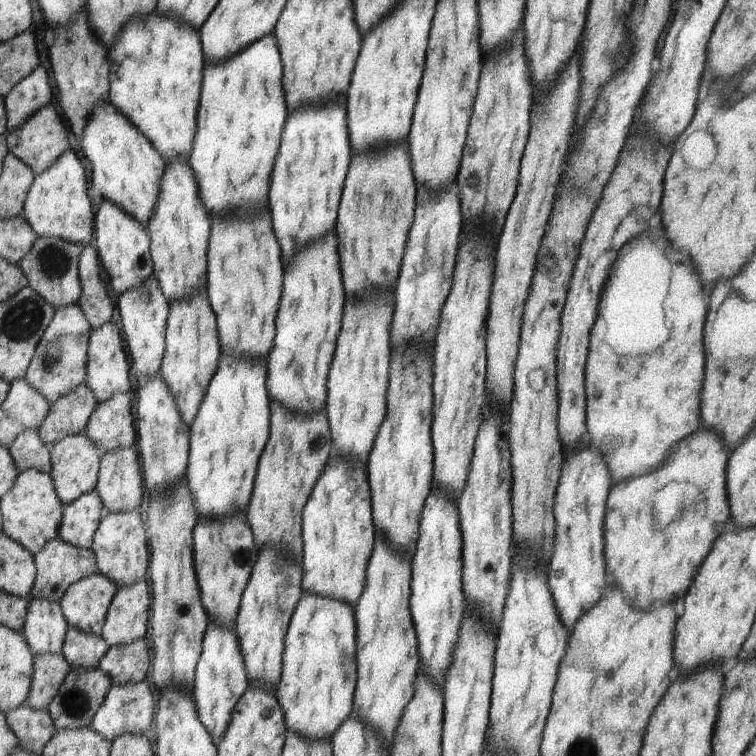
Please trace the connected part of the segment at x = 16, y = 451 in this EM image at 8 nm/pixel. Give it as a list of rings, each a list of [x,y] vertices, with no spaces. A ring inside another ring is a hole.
[[[26,430],[20,434],[9,449],[14,456],[20,474],[29,469],[37,469],[51,474],[51,448],[36,430]]]

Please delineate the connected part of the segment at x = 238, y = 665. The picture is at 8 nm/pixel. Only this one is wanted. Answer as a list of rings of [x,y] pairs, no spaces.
[[[210,620],[203,642],[202,657],[196,669],[194,692],[199,718],[211,732],[215,743],[223,740],[227,726],[231,724],[231,718],[234,716],[235,707],[249,689],[250,676],[247,674],[246,659],[243,658],[238,631],[231,626],[223,626],[223,622]]]

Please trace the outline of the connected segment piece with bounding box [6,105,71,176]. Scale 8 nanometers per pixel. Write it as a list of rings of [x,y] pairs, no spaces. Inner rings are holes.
[[[52,105],[39,109],[19,130],[8,132],[6,136],[11,154],[31,167],[36,176],[53,166],[71,146],[67,126]]]

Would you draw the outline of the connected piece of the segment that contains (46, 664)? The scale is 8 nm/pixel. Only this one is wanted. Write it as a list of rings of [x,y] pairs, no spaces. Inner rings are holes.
[[[61,654],[34,655],[34,679],[28,701],[33,708],[48,710],[73,667]]]

